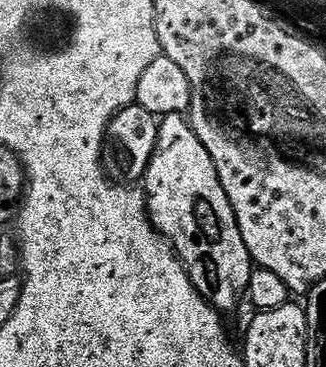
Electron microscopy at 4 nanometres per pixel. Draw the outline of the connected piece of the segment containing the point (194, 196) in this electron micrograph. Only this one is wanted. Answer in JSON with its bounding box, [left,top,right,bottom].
[144,112,252,314]

